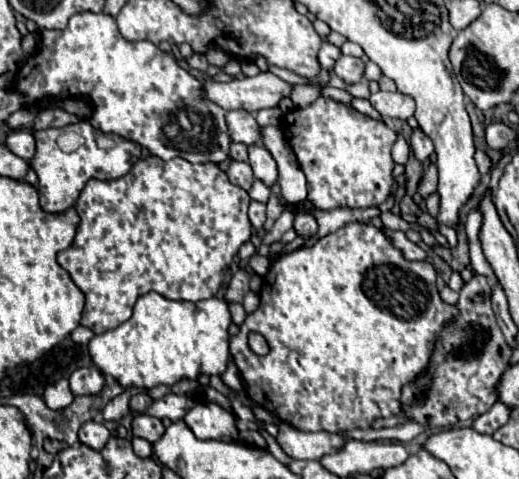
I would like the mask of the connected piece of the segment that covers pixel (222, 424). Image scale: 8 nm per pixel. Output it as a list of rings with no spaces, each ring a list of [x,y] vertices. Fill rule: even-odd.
[[[196,404],[188,410],[184,422],[200,440],[238,440],[236,416],[220,404]]]

